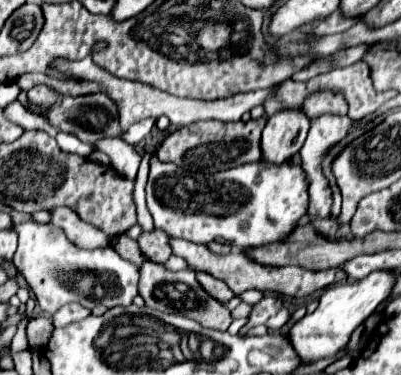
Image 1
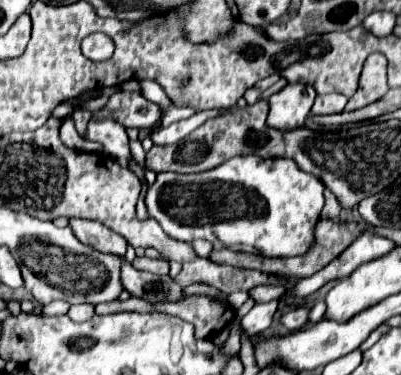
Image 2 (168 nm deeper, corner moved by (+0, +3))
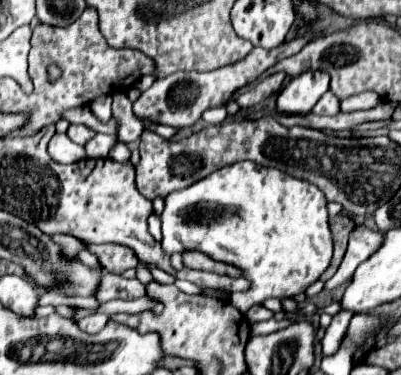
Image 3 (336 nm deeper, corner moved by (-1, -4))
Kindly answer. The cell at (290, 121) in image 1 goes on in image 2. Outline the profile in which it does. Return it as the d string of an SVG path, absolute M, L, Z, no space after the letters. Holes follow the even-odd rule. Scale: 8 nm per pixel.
M287 84L281 92L269 98L269 118L267 124L277 128L279 132L289 132L289 128L299 128L305 124L313 100L315 90L305 84Z

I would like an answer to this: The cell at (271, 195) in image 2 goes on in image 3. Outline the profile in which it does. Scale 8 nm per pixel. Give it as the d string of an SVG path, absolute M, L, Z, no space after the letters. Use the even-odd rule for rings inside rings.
M250 161L226 165L214 171L214 175L208 175L182 191L170 193L166 197L166 207L160 221L164 235L162 249L168 255L194 249L210 255L210 259L234 265L242 271L244 279L250 283L250 289L240 293L240 297L230 297L240 311L248 311L252 305L262 303L268 297L284 299L306 291L320 279L332 259L332 233L328 227L326 197L322 191L312 183L286 175L284 171L258 167Z

